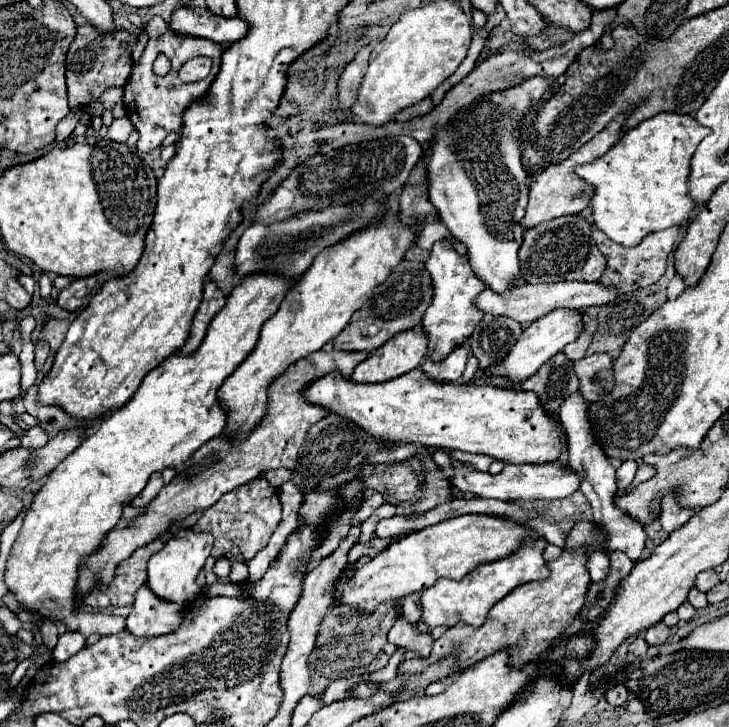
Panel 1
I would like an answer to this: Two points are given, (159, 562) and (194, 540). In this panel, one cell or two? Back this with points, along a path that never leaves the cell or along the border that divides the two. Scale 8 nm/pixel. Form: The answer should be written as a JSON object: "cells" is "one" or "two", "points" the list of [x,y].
{"cells":"one","points":[[188,561],[197,544]]}

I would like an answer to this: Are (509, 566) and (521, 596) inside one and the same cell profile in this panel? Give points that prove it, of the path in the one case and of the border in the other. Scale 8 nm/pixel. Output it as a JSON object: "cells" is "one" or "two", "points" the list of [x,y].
{"cells":"two","points":[[449,628],[460,623],[479,627],[486,620],[490,609],[500,599],[508,595],[510,591],[524,583],[547,579],[551,573],[547,562]]}

